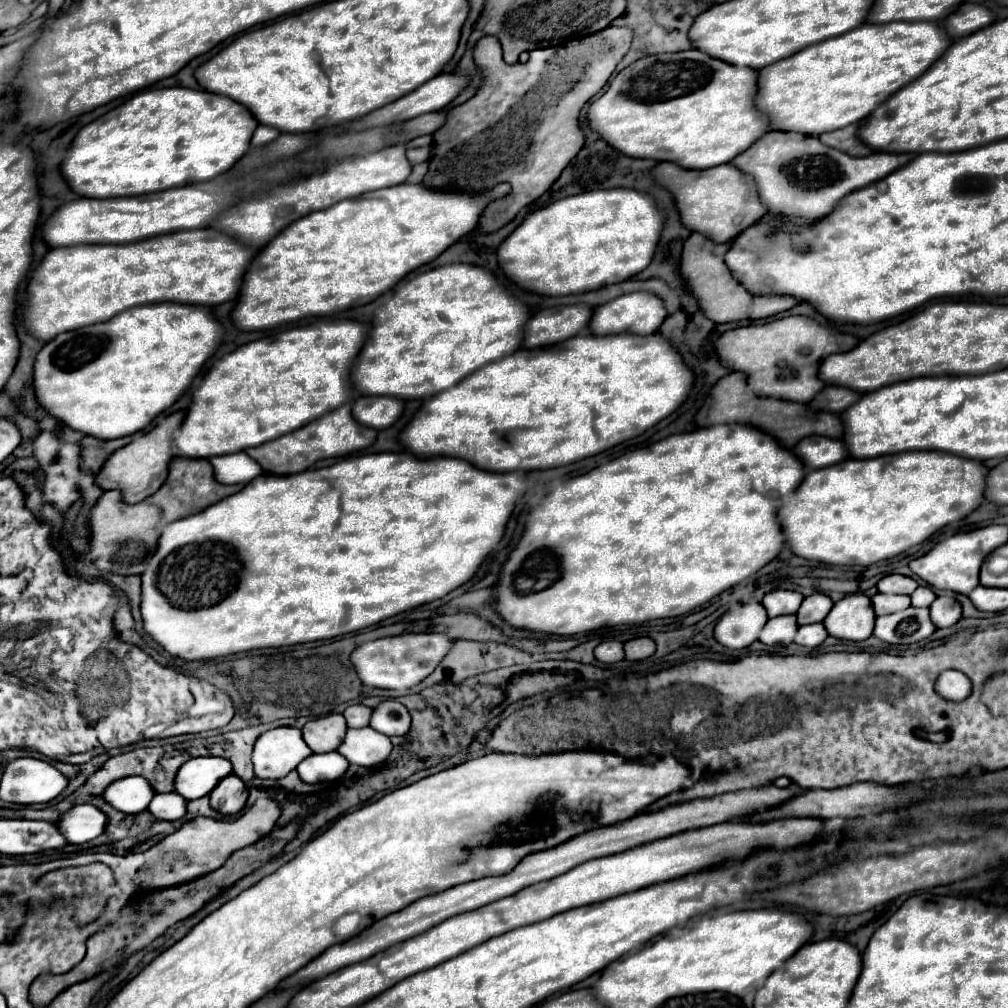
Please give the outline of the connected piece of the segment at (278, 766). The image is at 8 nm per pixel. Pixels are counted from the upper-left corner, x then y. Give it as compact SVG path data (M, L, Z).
M273 728L259 736L253 748L257 778L285 778L313 752L305 744L299 728Z

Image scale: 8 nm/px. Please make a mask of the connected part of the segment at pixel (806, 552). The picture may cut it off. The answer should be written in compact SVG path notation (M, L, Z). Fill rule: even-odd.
M915 450L915 452L899 452L899 454L889 454L889 456L877 456L877 458L865 458L865 460L857 460L857 458L847 458L847 462L839 462L835 466L827 466L823 470L809 470L805 480L801 482L799 490L795 490L795 494L791 494L789 498L785 498L781 502L779 508L779 522L783 526L785 538L787 538L787 546L791 548L793 554L809 558L809 560L819 560L819 562L827 562L827 564L847 564L847 566L869 566L873 562L879 560L887 560L893 558L901 552L905 552L911 546L917 546L921 542L925 542L929 536L933 536L937 530L941 530L943 526L963 520L967 518L971 512L975 512L983 502L985 502L985 488L987 488L987 468L979 462L979 460L971 460L971 458L961 458L955 454L947 454L947 452L935 452L935 450Z

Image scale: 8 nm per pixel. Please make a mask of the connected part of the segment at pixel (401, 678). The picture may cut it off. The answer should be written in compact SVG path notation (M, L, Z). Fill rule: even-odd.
M399 634L391 638L379 638L373 642L367 642L351 654L351 660L355 662L355 670L359 670L359 678L363 678L365 686L373 688L389 688L389 690L407 690L423 682L431 670L435 670L443 658L449 654L453 646L453 640L447 638L447 634Z

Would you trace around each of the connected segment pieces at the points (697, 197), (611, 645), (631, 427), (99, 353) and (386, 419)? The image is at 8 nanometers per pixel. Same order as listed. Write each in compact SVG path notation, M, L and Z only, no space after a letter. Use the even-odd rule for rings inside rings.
M659 162L653 168L653 178L671 190L681 212L681 222L693 232L707 234L713 238L713 242L727 242L735 238L763 214L767 214L767 206L761 202L759 192L755 190L757 186L753 176L741 172L733 164L707 170L687 170L675 162Z
M605 640L601 642L597 648L595 648L595 658L599 662L605 662L605 664L613 664L613 662L619 662L625 658L623 654L623 644L617 642L617 640Z
M589 332L547 348L521 348L499 362L483 366L451 390L429 398L399 438L407 452L419 454L421 458L449 454L453 458L463 458L481 470L529 472L557 468L595 456L643 434L687 400L693 382L693 370L661 332L653 332L649 336L599 336Z
M159 302L159 304L145 304L145 306L135 306L129 308L121 314L117 314L115 318L111 318L109 322L101 322L101 324L93 324L93 326L85 326L79 330L71 330L71 332L63 332L57 338L53 338L51 342L47 342L41 352L37 354L35 360L35 374L33 374L33 386L35 386L35 394L37 400L41 402L41 406L55 416L57 420L61 420L63 424L71 426L73 430L79 430L83 434L101 438L101 440L113 440L113 438L121 438L121 436L129 436L135 434L139 430L143 430L145 426L151 424L151 420L155 420L161 412L169 410L195 382L197 376L203 368L203 364L217 352L217 348L223 342L223 324L217 320L217 316L213 314L211 306L197 306L197 304L177 304L177 302Z
M361 396L353 402L353 414L357 422L375 430L393 426L401 418L403 408L405 402L393 396Z

